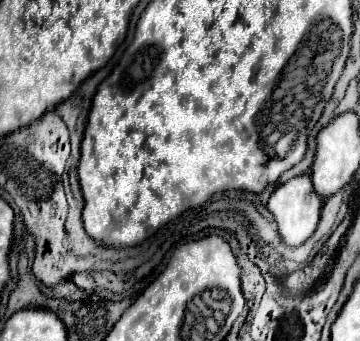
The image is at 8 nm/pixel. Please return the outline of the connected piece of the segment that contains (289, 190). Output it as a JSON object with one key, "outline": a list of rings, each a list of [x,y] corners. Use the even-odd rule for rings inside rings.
{"outline":[[[306,174],[292,178],[286,184],[280,184],[268,200],[268,210],[272,212],[272,216],[278,224],[278,232],[282,236],[282,242],[288,246],[300,246],[302,242],[306,242],[314,234],[318,220],[320,220],[320,208],[322,208],[322,200],[314,192],[312,180]]]}

